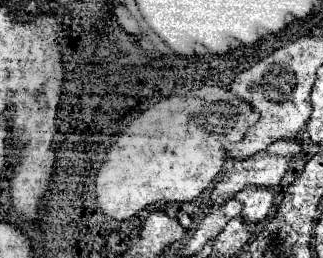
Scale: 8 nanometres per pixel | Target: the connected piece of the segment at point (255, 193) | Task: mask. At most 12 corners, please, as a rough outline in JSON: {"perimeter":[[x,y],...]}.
{"perimeter":[[246,187],[236,199],[242,219],[260,223],[274,205],[276,189]]}

